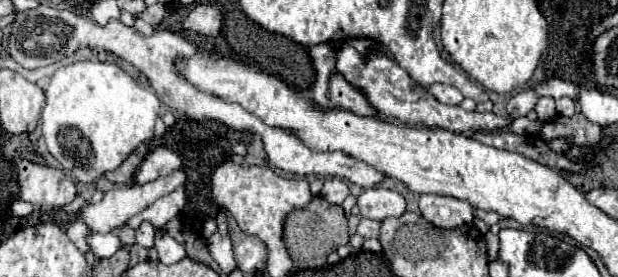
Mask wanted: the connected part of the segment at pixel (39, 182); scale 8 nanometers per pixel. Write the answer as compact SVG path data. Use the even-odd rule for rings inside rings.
M31 161L17 163L19 199L29 201L41 209L55 209L71 203L77 197L75 183L63 171Z

